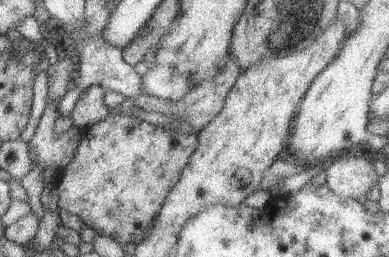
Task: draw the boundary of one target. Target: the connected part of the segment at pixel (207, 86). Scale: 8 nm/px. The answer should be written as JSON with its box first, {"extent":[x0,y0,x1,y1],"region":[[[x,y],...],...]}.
{"extent":[133,54,240,132],"region":[[[230,54],[227,67],[222,73],[217,75],[216,78],[211,78],[210,81],[202,81],[196,87],[192,87],[192,90],[188,90],[178,102],[174,103],[168,99],[159,99],[142,94],[133,98],[133,107],[146,112],[162,112],[165,115],[175,115],[181,119],[183,127],[186,125],[192,126],[196,132],[200,132],[219,112],[222,112],[225,98],[240,74],[240,67]]]}

